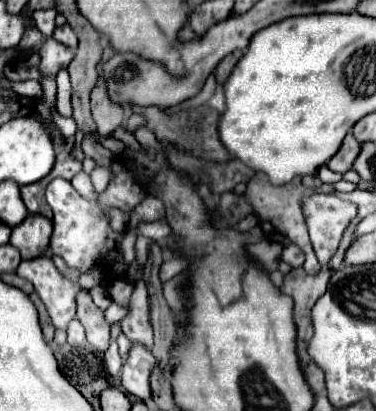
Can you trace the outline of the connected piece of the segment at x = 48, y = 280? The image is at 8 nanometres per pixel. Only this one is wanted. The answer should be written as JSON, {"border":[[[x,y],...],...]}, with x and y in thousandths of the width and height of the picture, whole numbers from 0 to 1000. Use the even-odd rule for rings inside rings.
{"border":[[[96,625],[96,630],[59,635],[59,640],[48,645],[43,664],[48,664],[53,674],[74,679],[74,684],[90,693],[90,703],[96,703],[96,713],[106,718],[112,737],[122,742],[128,766],[133,766],[138,786],[149,791],[149,800],[176,800],[181,786],[202,771],[202,713],[213,708],[213,698],[250,698],[250,693],[261,693],[261,689],[271,684],[271,674],[277,674],[277,669],[271,669],[271,655],[250,655],[245,664],[218,669],[218,684],[213,684],[213,689],[197,689],[197,684],[186,684],[186,679],[176,679],[176,674],[165,674],[165,669],[154,664],[154,655],[149,655],[149,645],[138,640],[133,625]]]}

